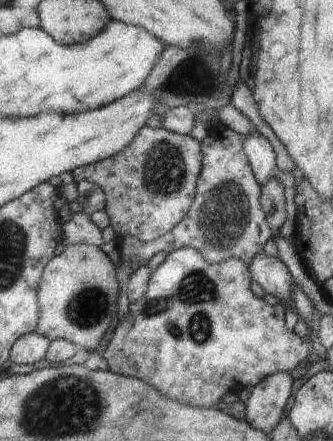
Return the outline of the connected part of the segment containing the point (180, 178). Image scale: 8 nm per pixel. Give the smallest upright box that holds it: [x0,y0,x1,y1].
[72,125,201,241]

